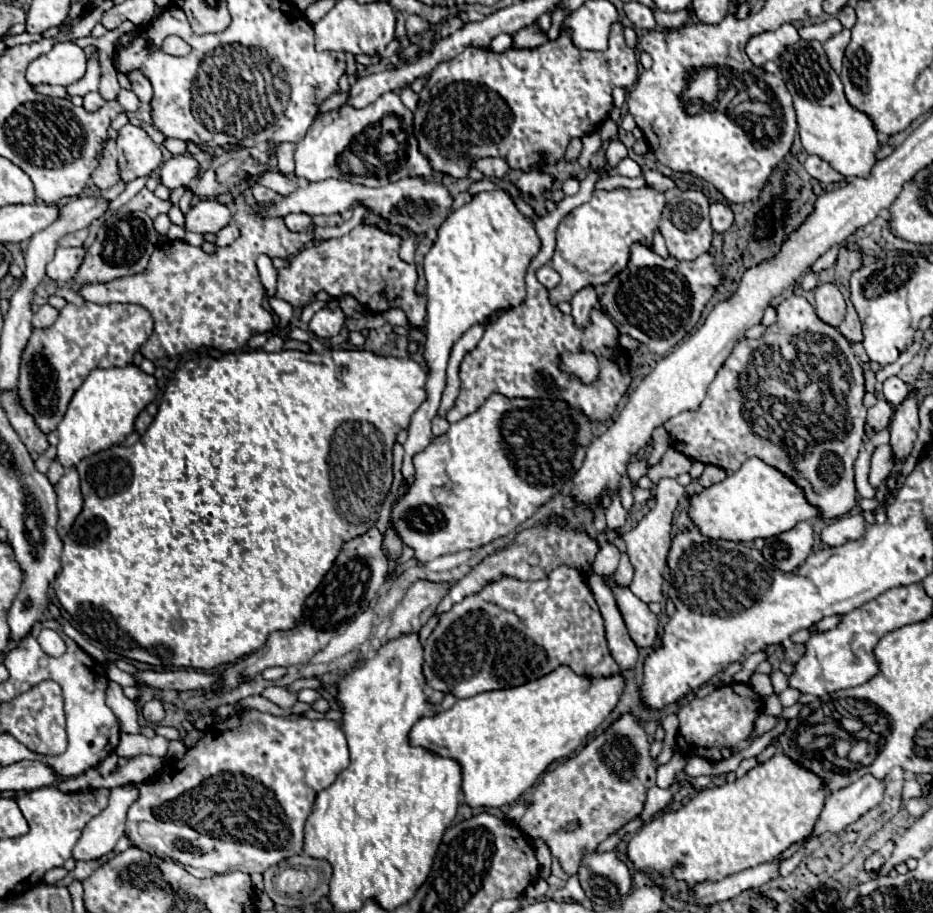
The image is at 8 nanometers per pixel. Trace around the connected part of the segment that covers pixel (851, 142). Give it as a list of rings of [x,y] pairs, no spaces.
[[[804,39],[790,45],[780,59],[780,73],[792,95],[800,125],[800,141],[808,155],[822,157],[844,177],[868,177],[872,165],[876,163],[874,153],[880,149],[878,135],[870,117],[856,111],[846,101],[842,81],[828,65],[824,45],[820,41]]]

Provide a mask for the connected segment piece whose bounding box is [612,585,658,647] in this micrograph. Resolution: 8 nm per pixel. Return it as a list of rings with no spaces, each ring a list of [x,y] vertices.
[[[612,585],[612,593],[616,597],[616,605],[624,617],[632,641],[638,647],[650,647],[656,639],[658,617],[628,587]]]

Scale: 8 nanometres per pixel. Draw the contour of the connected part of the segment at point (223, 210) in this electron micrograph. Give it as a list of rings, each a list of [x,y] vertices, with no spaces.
[[[200,199],[186,213],[186,231],[194,233],[218,233],[230,223],[230,211],[216,199]]]

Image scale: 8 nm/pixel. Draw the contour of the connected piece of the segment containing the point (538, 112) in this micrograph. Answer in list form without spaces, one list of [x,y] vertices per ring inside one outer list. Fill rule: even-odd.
[[[614,23],[612,25],[612,33],[610,33],[610,47],[608,51],[600,53],[600,51],[580,51],[574,47],[572,39],[570,39],[570,33],[564,31],[560,33],[556,39],[544,43],[542,47],[538,49],[508,49],[504,53],[492,53],[488,49],[480,49],[480,47],[466,47],[460,55],[456,55],[454,59],[450,61],[444,61],[440,63],[432,75],[428,77],[428,85],[422,89],[420,93],[420,101],[418,101],[418,109],[414,111],[414,133],[416,133],[416,139],[420,143],[420,151],[430,159],[432,167],[436,171],[442,171],[446,175],[452,175],[456,179],[462,179],[466,177],[468,169],[470,169],[470,163],[474,163],[476,159],[480,157],[502,157],[510,169],[520,169],[520,171],[528,171],[532,167],[540,167],[544,163],[558,163],[560,159],[564,159],[564,151],[570,143],[572,137],[582,137],[590,131],[596,129],[596,125],[600,127],[606,119],[608,119],[608,113],[612,109],[612,89],[614,87],[622,87],[622,89],[632,89],[634,83],[638,79],[638,61],[636,61],[636,55],[632,49],[628,49],[628,45],[624,43],[624,27],[620,23]],[[542,155],[546,155],[548,159],[542,161]]]

